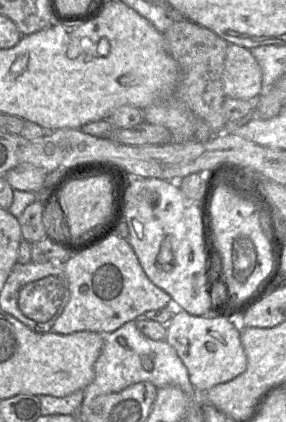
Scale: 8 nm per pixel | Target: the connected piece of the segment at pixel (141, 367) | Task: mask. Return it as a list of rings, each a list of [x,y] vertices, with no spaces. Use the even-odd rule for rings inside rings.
[[[129,321],[112,333],[102,335],[104,343],[94,364],[94,379],[84,388],[81,406],[88,406],[97,396],[117,393],[139,382],[150,382],[158,389],[169,385],[177,386],[194,402],[195,388],[190,382],[188,368],[166,340],[148,338],[137,328],[135,321]]]

